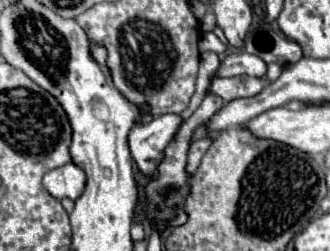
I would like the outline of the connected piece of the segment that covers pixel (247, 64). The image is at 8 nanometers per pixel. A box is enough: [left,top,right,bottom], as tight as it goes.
[216,51,268,79]

